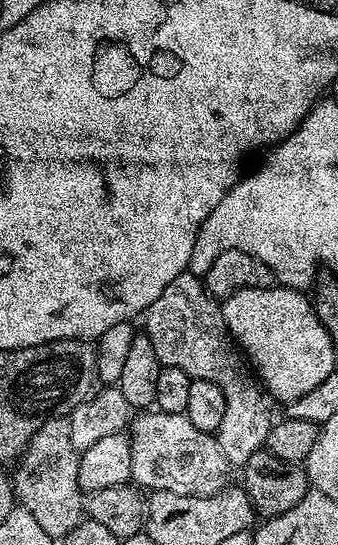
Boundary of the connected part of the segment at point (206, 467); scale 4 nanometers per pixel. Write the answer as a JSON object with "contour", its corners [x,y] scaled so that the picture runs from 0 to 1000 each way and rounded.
{"contour":[[[420,756],[379,783],[391,829],[388,879],[411,894],[453,903],[521,903],[533,910],[612,914],[672,897],[686,868],[678,844],[651,829],[651,815],[633,796],[607,796],[556,771],[547,760]]]}

